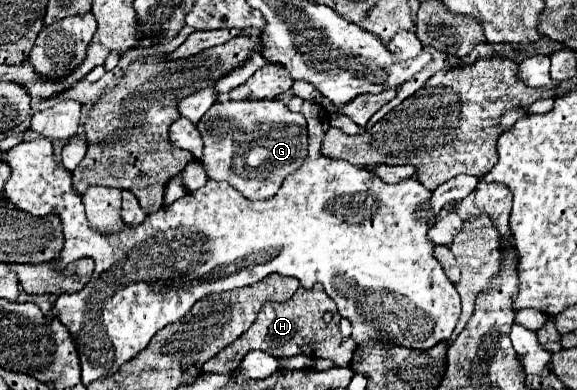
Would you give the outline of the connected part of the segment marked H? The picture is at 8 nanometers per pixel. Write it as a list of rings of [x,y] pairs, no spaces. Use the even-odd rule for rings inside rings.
[[[315,286],[313,290],[299,288],[295,296],[287,302],[267,302],[253,326],[233,344],[223,348],[215,358],[203,364],[203,372],[213,372],[213,374],[227,374],[239,368],[241,360],[249,350],[263,350],[275,358],[289,358],[289,356],[309,356],[309,358],[331,358],[335,366],[349,366],[355,350],[353,338],[343,338],[339,332],[339,320],[341,314],[337,312],[335,302],[325,294],[323,286]],[[331,312],[333,320],[329,324],[323,322],[323,314]]]

